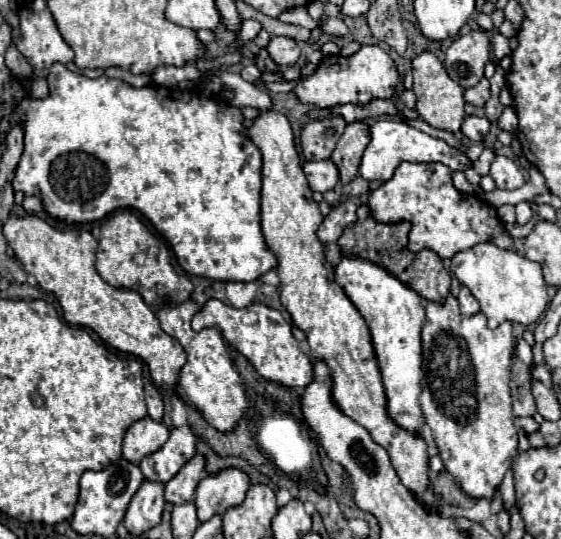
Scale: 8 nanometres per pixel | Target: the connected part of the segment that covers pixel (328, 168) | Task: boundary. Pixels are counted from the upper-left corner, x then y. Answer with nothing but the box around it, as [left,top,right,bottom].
[304,160,340,192]

